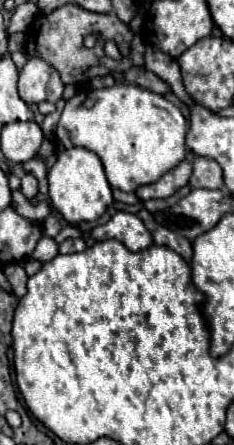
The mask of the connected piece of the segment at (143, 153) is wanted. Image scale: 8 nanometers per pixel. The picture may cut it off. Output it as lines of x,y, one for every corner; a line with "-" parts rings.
117,83
107,89
89,89
77,93
73,99
65,103
59,125
61,125
57,135
59,143
63,143
65,147
85,147
97,153
103,161
109,185
121,191
135,191
139,185
159,181
169,169
179,165
187,155
185,133
188,130
188,121
179,111
179,107
167,101
163,95
141,89
137,85

